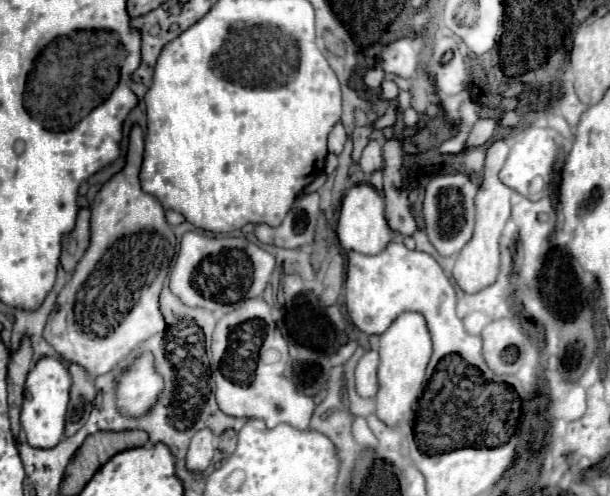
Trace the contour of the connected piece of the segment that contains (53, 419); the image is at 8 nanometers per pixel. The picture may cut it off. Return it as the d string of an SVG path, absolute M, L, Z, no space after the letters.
M43 357L31 371L25 383L25 399L21 409L21 427L25 431L27 443L39 449L51 449L63 439L65 413L69 405L71 377L65 365L55 357Z

